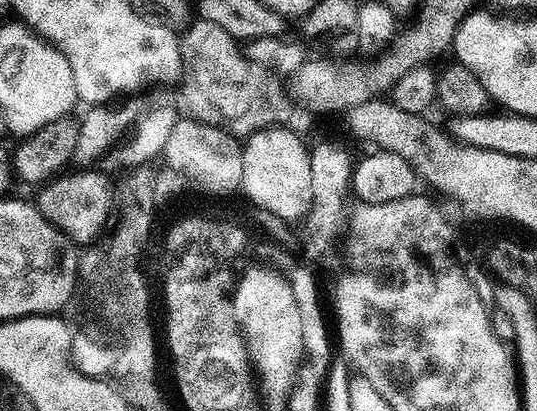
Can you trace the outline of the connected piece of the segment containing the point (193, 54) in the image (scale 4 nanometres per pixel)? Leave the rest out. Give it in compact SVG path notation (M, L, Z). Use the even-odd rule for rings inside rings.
M202 19L192 20L179 37L179 54L183 72L181 84L178 86L180 89L177 105L182 112L183 109L187 112L184 114L190 120L216 125L236 138L246 139L263 129L282 126L290 119L293 102L285 92L284 82L271 70L249 60L240 42L231 37L229 31L225 31L225 27L217 27L217 23L209 23Z

